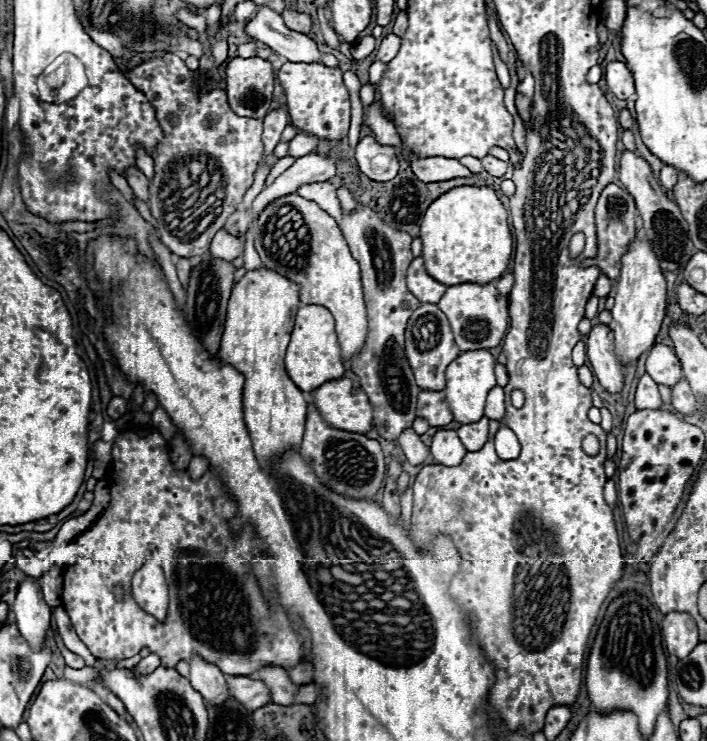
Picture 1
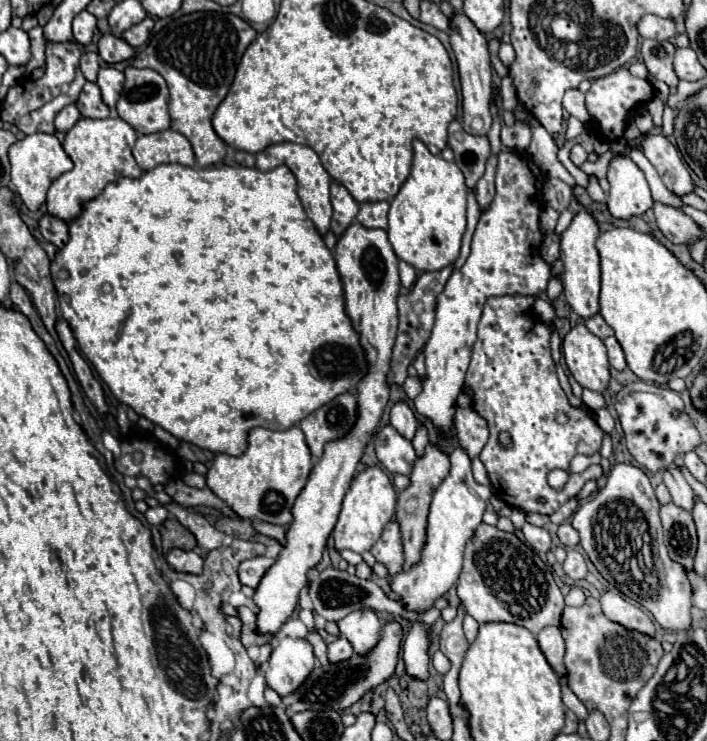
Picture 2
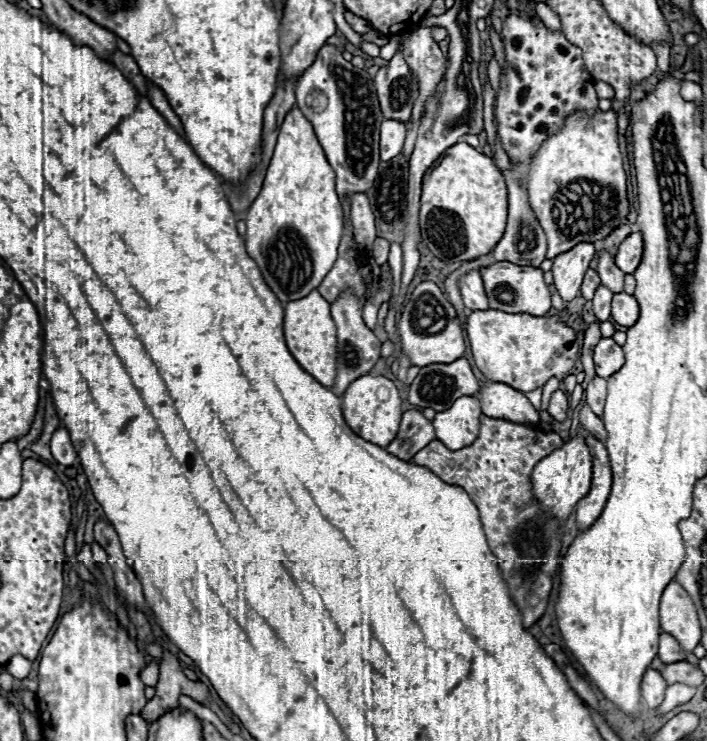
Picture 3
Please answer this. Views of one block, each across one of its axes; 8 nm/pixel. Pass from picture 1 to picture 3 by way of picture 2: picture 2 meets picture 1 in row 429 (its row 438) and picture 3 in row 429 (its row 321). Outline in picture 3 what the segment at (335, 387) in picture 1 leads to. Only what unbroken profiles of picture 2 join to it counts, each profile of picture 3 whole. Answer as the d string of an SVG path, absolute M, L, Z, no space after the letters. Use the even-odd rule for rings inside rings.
M360 376L356 378L348 390L344 392L342 398L342 412L344 412L344 420L346 424L364 440L386 448L398 432L398 424L400 424L400 416L402 416L402 408L400 408L402 400L398 394L398 388L392 380L384 378L384 376Z

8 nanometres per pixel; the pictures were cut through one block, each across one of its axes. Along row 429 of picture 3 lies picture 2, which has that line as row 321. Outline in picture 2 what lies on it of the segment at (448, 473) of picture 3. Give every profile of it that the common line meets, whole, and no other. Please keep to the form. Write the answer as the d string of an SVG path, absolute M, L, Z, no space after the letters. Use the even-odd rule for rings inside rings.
M498 296L486 302L478 322L478 340L472 348L466 386L474 390L474 410L490 426L490 440L480 452L480 460L488 470L494 494L524 512L550 516L562 502L576 496L588 480L598 480L602 468L588 466L580 474L570 474L562 490L550 488L546 474L554 468L568 470L576 454L592 456L598 452L604 432L586 406L572 408L568 404L550 356L550 330L532 316L532 304L532 296ZM556 412L566 412L568 424L558 424ZM500 432L510 434L512 446L500 444ZM538 498L546 502L540 504Z

